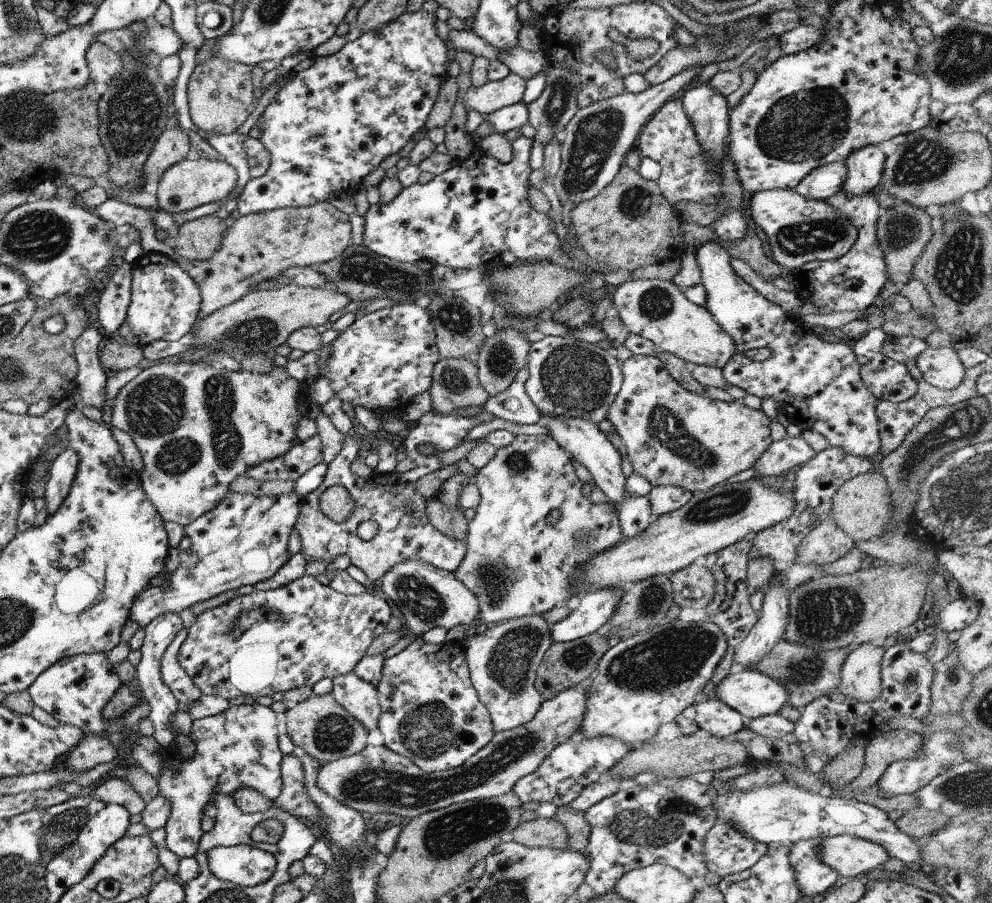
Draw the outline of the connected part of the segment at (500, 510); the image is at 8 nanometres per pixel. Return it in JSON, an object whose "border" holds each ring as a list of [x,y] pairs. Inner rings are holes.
{"border":[[[517,435],[513,442],[505,445],[505,448],[497,448],[493,458],[476,472],[473,482],[476,483],[480,500],[474,509],[474,518],[471,518],[468,523],[467,536],[464,540],[465,554],[454,570],[454,576],[465,588],[469,589],[469,592],[473,592],[473,596],[477,597],[478,617],[487,626],[495,625],[502,620],[521,617],[522,615],[539,615],[541,612],[547,612],[557,604],[564,604],[571,596],[571,588],[577,584],[577,570],[581,570],[587,564],[587,560],[594,558],[597,552],[613,548],[617,542],[621,542],[622,534],[619,528],[618,514],[615,514],[610,501],[608,500],[605,504],[593,504],[589,497],[583,498],[581,496],[582,483],[575,475],[575,468],[573,468],[572,463],[573,461],[569,458],[569,455],[564,450],[561,450],[557,442],[549,435]],[[551,510],[559,512],[559,518],[553,524],[547,522],[547,514]]]}

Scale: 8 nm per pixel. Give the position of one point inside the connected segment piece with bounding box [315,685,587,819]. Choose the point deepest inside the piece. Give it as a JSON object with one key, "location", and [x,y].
{"location":[376,780]}

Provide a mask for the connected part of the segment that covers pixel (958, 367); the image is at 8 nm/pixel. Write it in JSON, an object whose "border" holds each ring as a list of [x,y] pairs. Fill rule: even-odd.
{"border":[[[928,346],[917,354],[915,366],[926,383],[939,389],[955,388],[966,372],[956,351],[949,347]]]}

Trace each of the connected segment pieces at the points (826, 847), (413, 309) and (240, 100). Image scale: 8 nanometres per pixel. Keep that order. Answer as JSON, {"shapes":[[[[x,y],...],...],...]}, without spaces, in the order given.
{"shapes":[[[[823,837],[817,844],[817,860],[827,864],[843,878],[860,877],[871,869],[881,868],[887,859],[885,848],[859,837]]],[[[413,303],[386,307],[353,320],[331,340],[329,346],[323,374],[317,374],[306,389],[309,401],[321,407],[325,402],[337,398],[340,402],[349,402],[353,408],[361,407],[366,414],[370,412],[371,416],[376,415],[379,419],[385,412],[401,418],[411,398],[429,390],[433,365],[440,359],[429,314],[425,308],[419,308]]],[[[211,55],[203,63],[195,64],[187,82],[186,97],[191,122],[203,134],[231,134],[253,112],[257,98],[253,96],[251,67]]]]}

